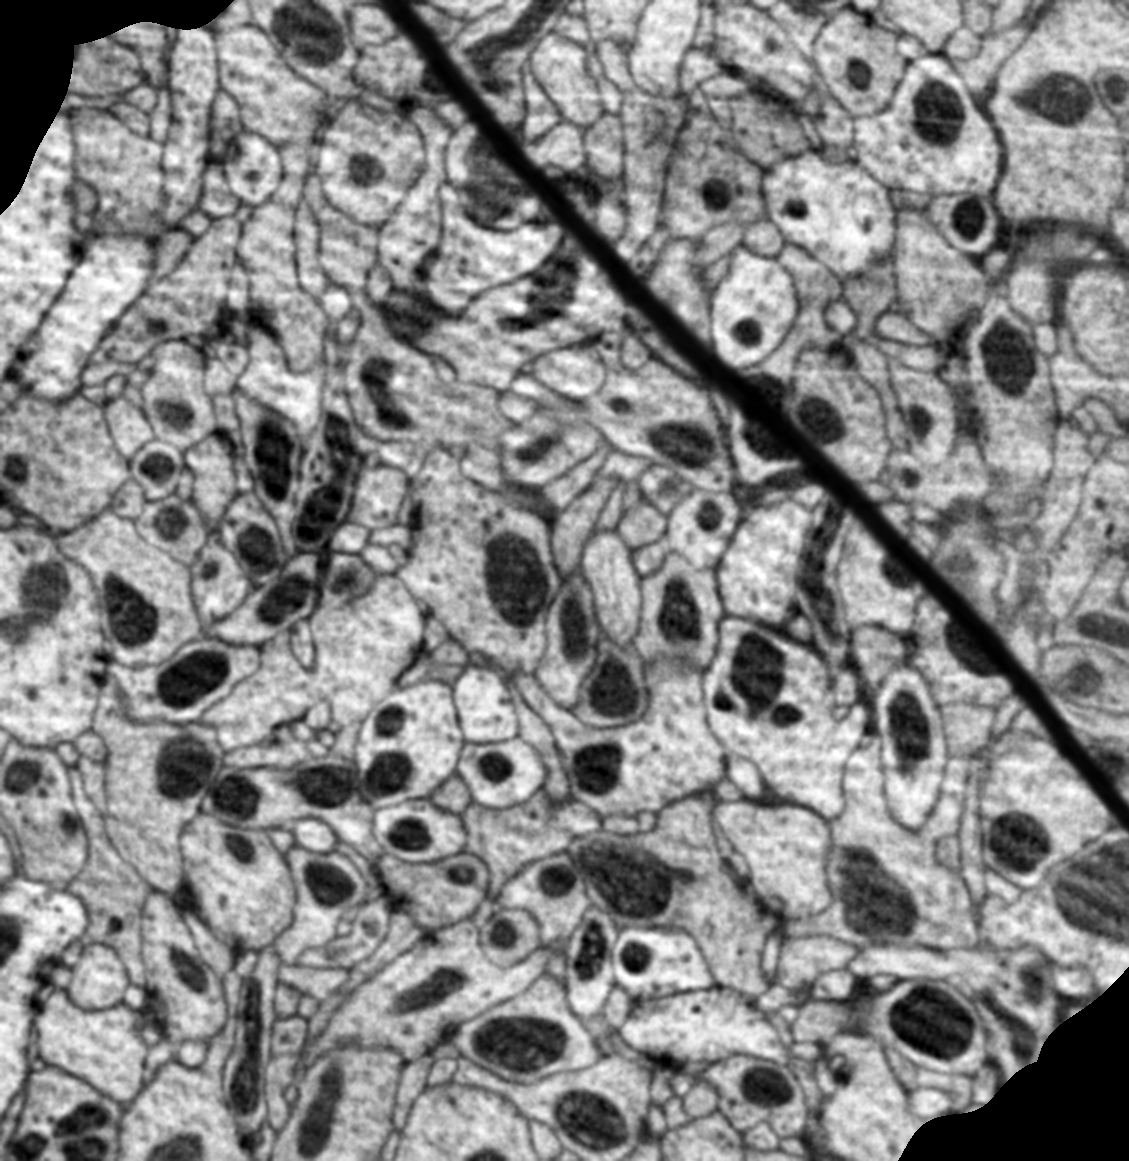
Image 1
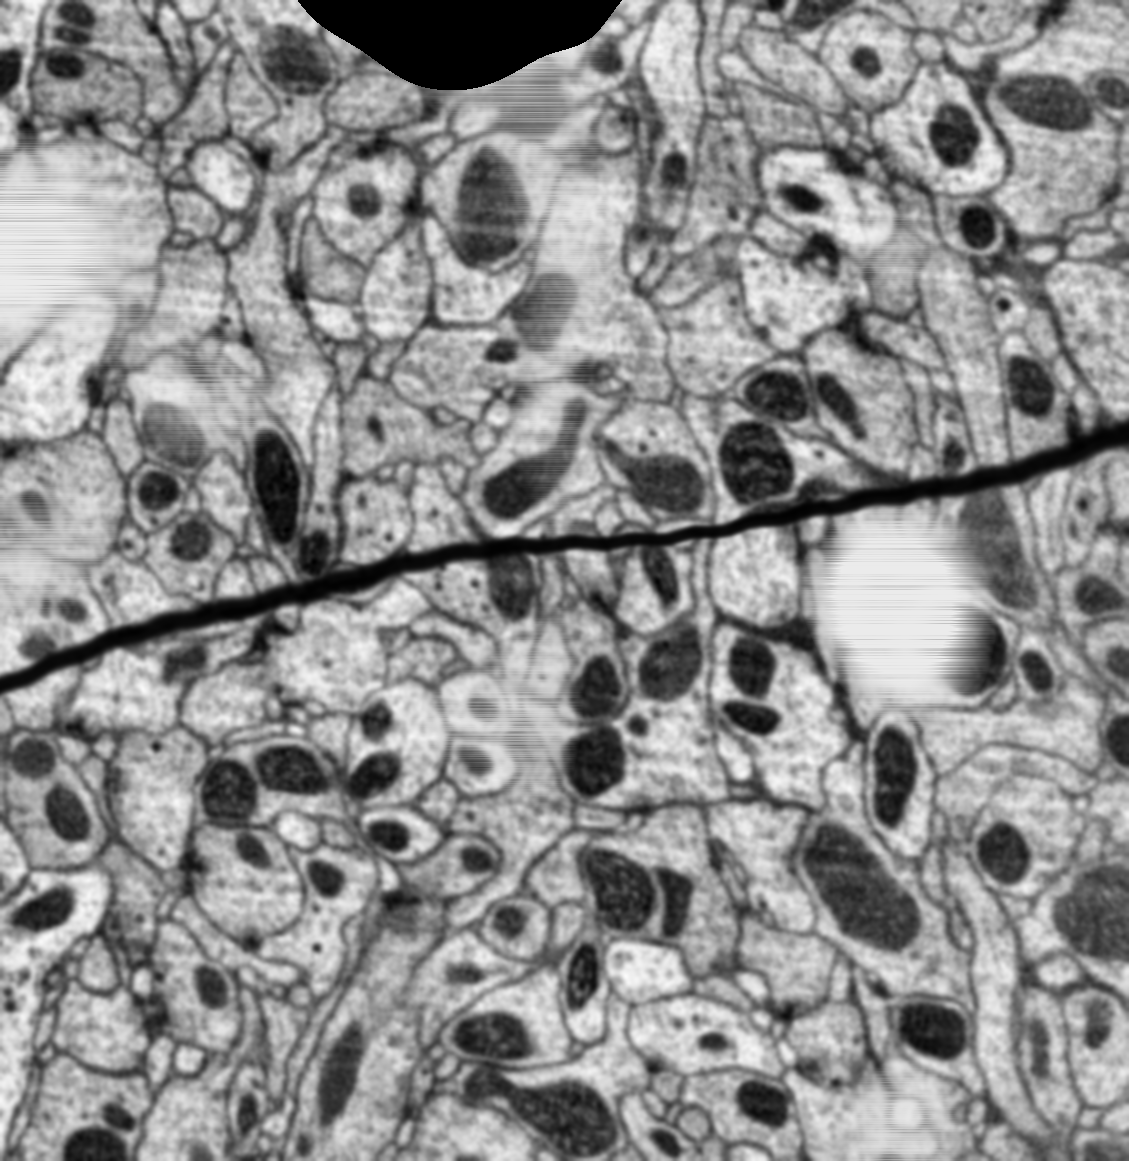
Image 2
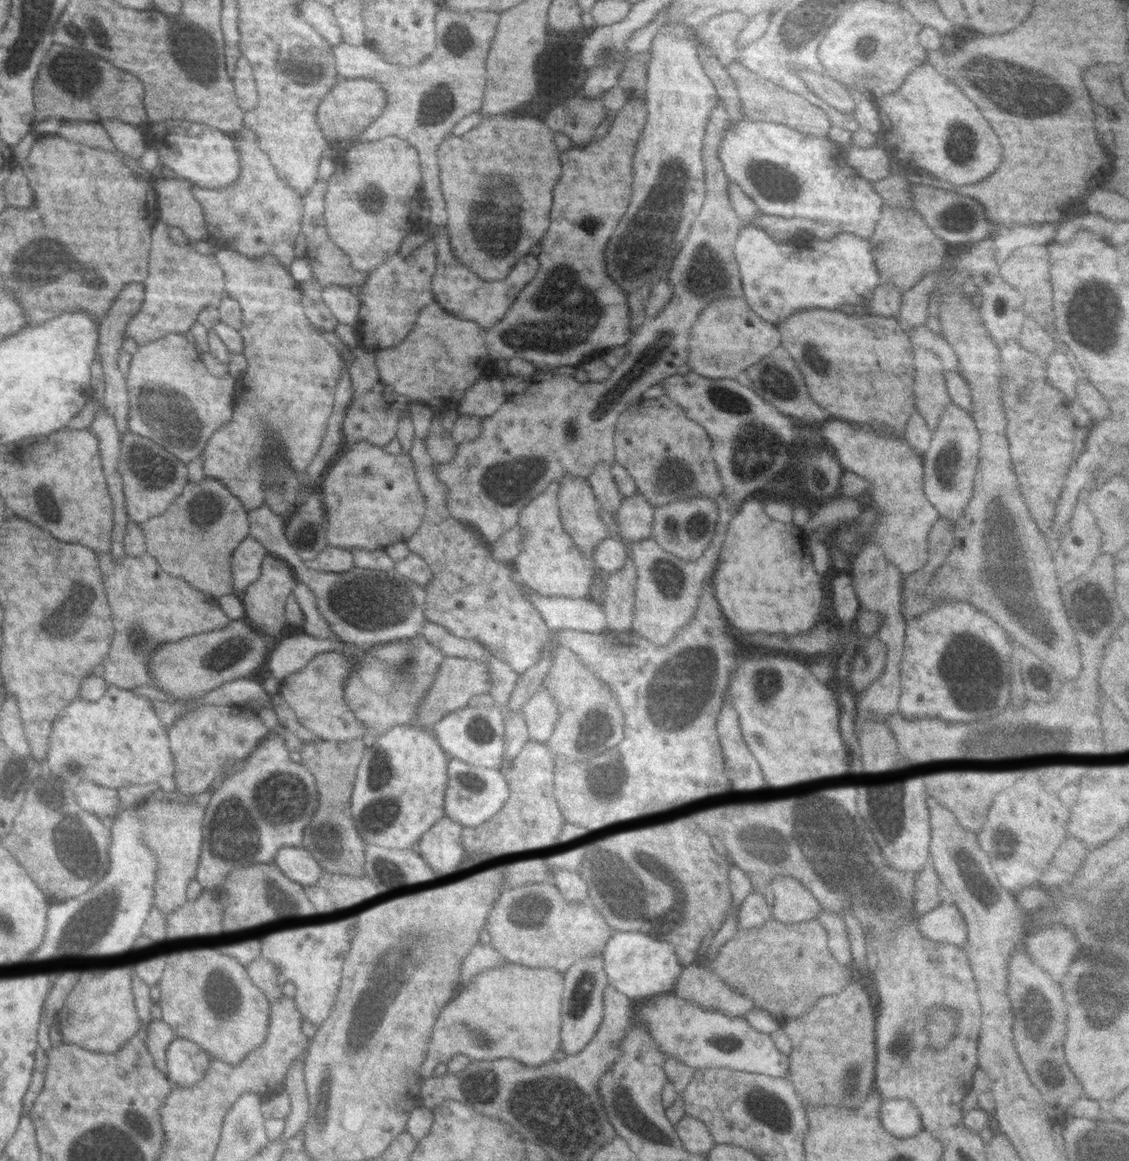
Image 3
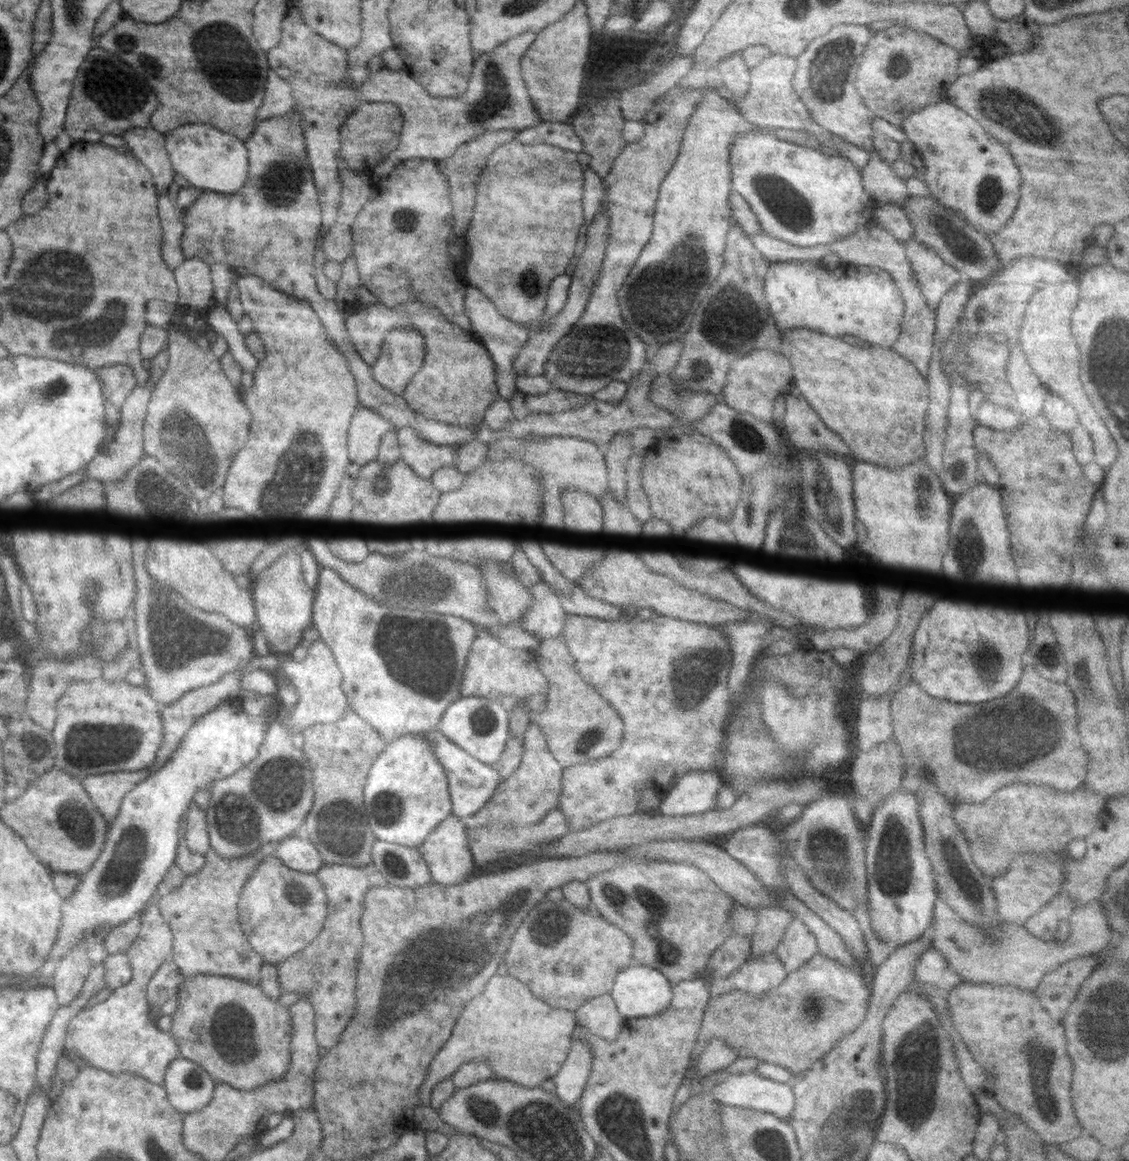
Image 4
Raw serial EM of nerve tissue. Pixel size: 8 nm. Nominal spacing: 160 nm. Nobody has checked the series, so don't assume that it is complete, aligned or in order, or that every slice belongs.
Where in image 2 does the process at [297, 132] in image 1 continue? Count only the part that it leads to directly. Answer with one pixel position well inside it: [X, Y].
[249, 104]

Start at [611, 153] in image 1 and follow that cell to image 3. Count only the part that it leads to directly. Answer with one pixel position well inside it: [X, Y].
[579, 119]

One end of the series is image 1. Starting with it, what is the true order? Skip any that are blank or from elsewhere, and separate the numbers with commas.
1, 2, 3, 4

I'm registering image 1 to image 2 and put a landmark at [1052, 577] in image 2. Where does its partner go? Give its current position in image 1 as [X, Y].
[1037, 611]

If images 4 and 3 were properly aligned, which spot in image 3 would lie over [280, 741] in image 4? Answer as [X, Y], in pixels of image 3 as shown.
[272, 756]

